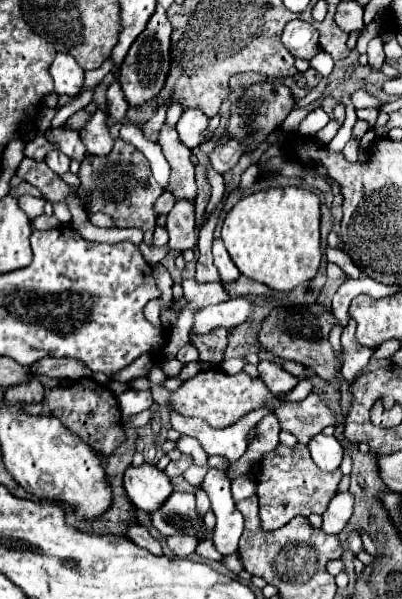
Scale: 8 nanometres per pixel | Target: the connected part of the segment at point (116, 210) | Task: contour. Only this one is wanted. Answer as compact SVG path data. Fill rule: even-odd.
M115 139L115 147L107 157L85 157L79 179L81 187L77 193L89 201L89 211L93 209L93 213L109 213L117 227L139 227L145 233L145 243L151 245L155 231L153 205L163 189L153 179L149 161L137 147L125 143L123 139Z

